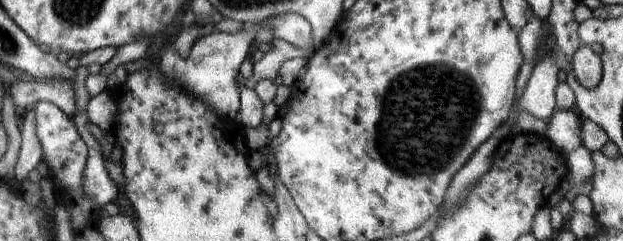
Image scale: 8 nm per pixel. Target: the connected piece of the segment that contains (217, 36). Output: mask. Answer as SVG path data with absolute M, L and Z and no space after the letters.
M243 23L243 30L237 34L228 34L218 30L199 36L191 48L187 58L182 58L172 46L164 52L158 66L175 85L190 91L195 97L202 99L217 115L235 120L240 108L240 91L238 79L239 68L253 48L254 37L260 25Z

